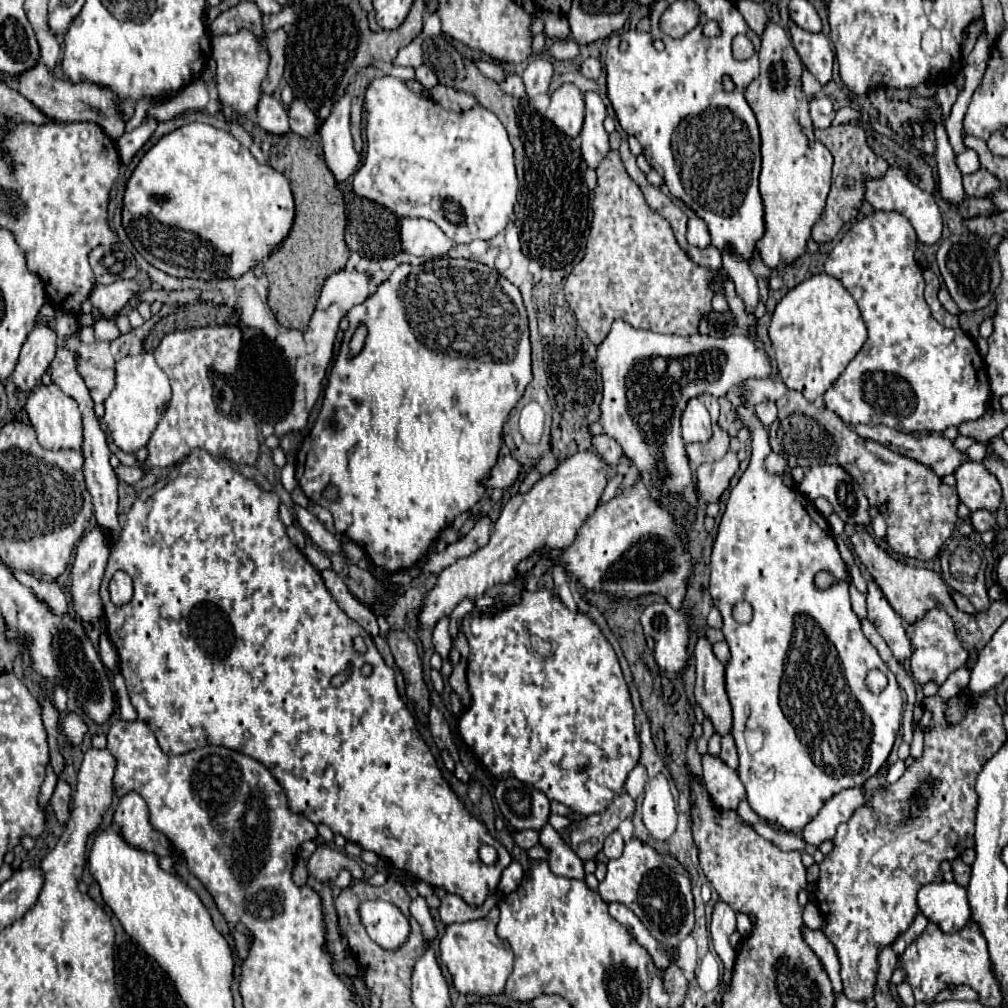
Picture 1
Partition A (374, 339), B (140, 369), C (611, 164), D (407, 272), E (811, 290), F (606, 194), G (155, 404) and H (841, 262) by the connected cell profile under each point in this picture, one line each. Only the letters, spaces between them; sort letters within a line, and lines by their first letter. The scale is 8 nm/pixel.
A D
B G
C F
E
H

